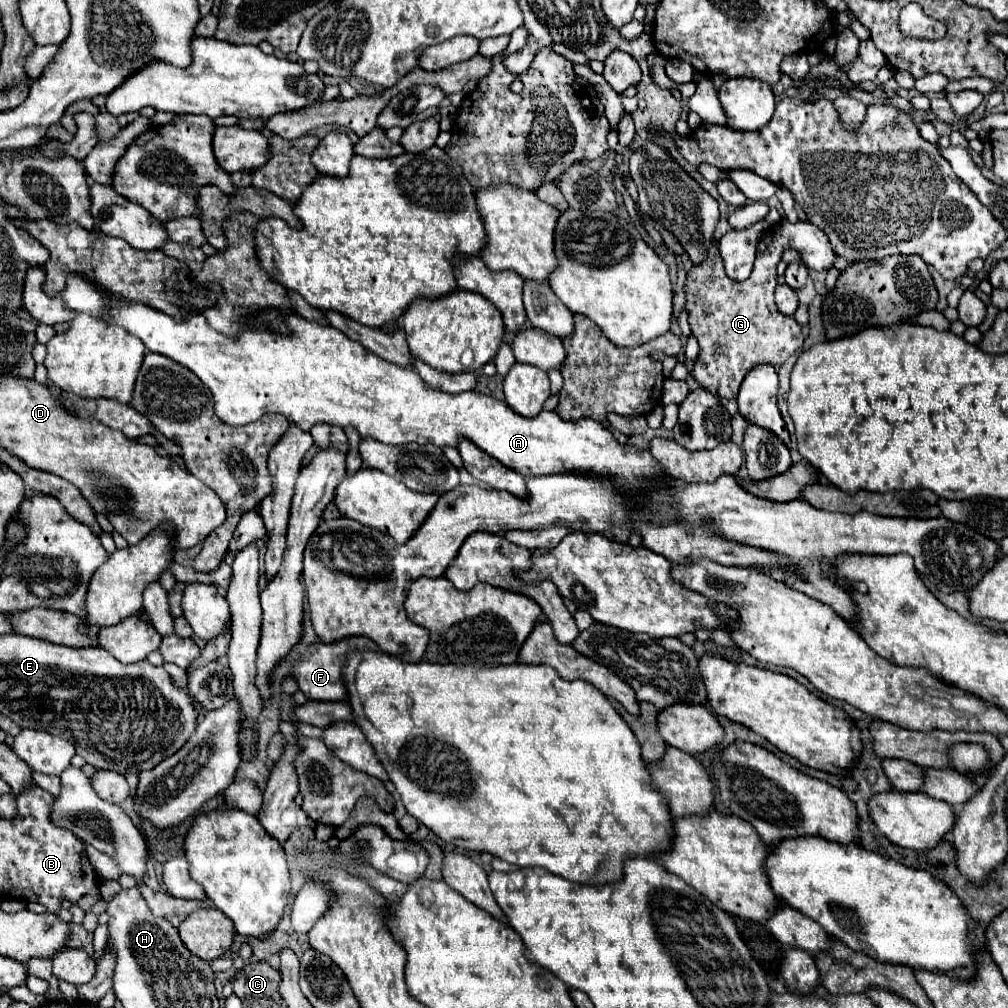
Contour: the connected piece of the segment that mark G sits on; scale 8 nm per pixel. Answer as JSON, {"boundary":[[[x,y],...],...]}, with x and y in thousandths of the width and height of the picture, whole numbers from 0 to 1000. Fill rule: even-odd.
{"boundary":[[[781,217],[773,219],[759,231],[753,241],[749,265],[741,279],[721,277],[717,259],[711,243],[705,243],[701,255],[688,263],[682,271],[680,279],[680,309],[684,313],[684,322],[688,332],[693,338],[693,354],[688,362],[689,378],[703,390],[719,396],[729,396],[735,384],[737,374],[749,362],[769,362],[779,360],[789,348],[797,342],[795,324],[787,314],[779,314],[771,309],[767,299],[767,287],[771,283],[771,261],[775,259],[775,251],[781,245],[793,245],[797,249],[797,259],[803,267],[820,269],[828,259],[828,251],[820,233],[807,225],[803,219],[783,221]]]}

